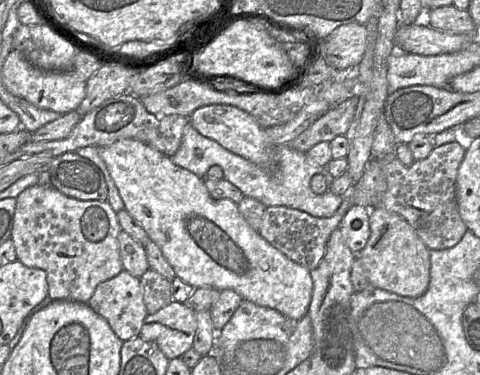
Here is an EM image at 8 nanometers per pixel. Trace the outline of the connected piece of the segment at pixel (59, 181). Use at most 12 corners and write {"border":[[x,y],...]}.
{"border":[[76,152],[54,158],[49,184],[78,200],[108,199],[102,171]]}

